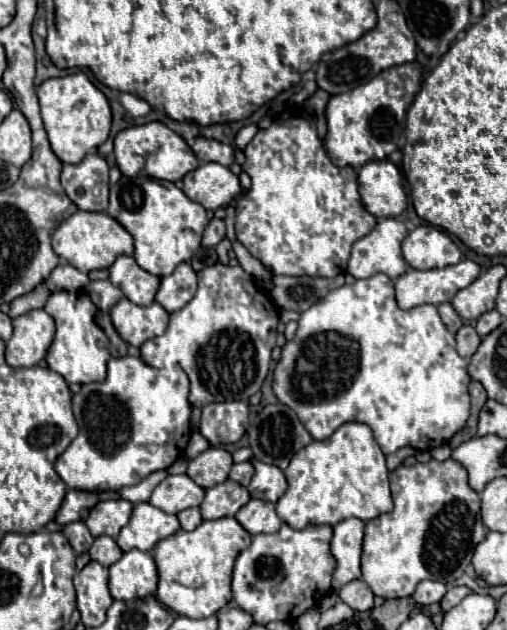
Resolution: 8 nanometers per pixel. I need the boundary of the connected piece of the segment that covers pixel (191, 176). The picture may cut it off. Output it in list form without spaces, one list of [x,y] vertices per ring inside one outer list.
[[[216,162],[202,164],[194,172],[188,172],[182,180],[184,194],[200,202],[206,210],[216,210],[228,206],[240,192],[238,176]]]

